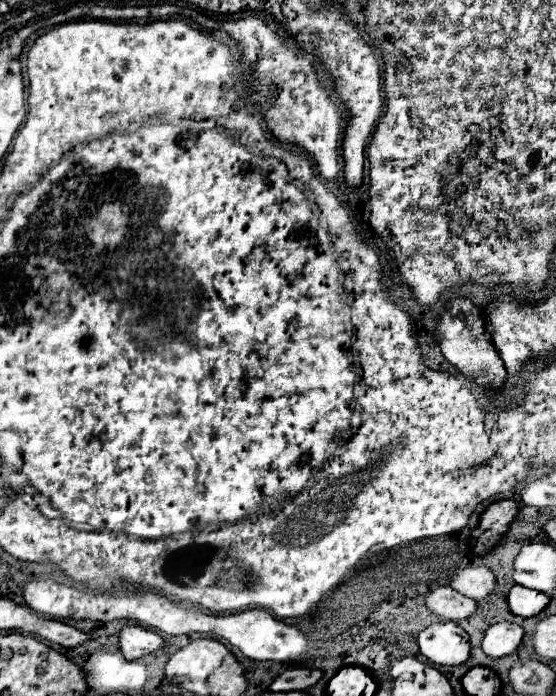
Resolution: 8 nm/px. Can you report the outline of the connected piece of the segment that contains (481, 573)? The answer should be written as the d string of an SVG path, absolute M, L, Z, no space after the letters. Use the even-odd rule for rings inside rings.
M466 565L458 567L452 577L450 585L470 599L484 599L494 589L494 573L484 565Z

